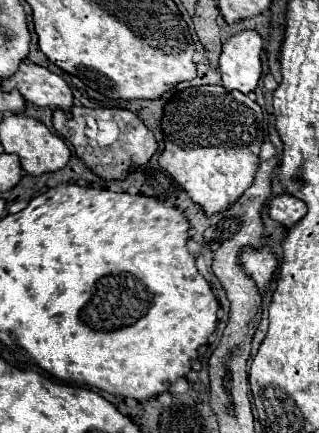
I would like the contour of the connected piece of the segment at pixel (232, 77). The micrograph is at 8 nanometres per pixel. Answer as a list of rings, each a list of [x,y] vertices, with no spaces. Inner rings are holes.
[[[242,30],[230,36],[222,44],[220,74],[226,90],[238,90],[242,94],[252,92],[258,86],[262,74],[262,38],[254,30]]]

